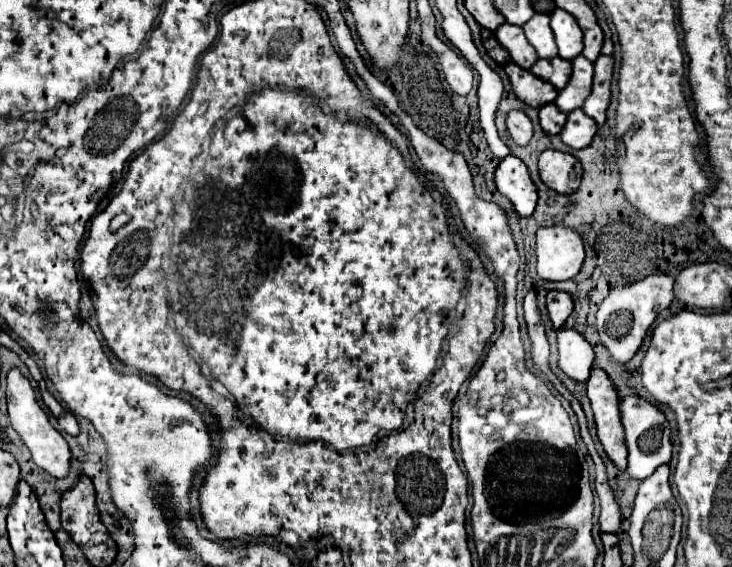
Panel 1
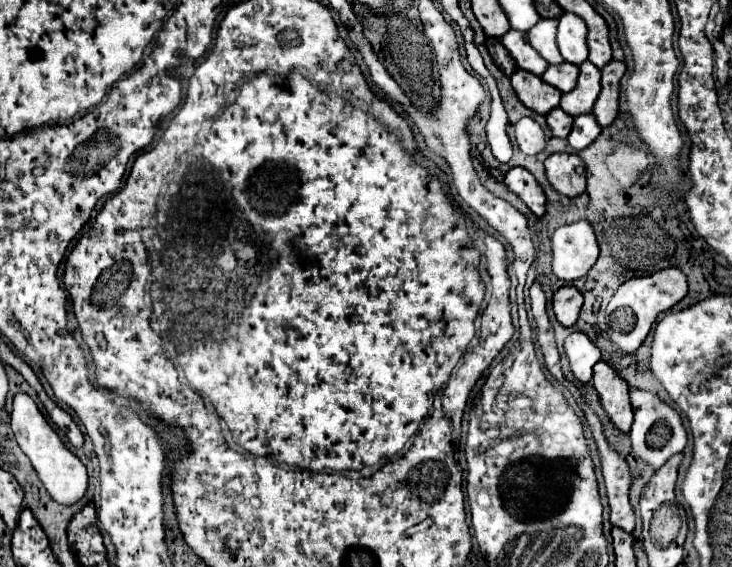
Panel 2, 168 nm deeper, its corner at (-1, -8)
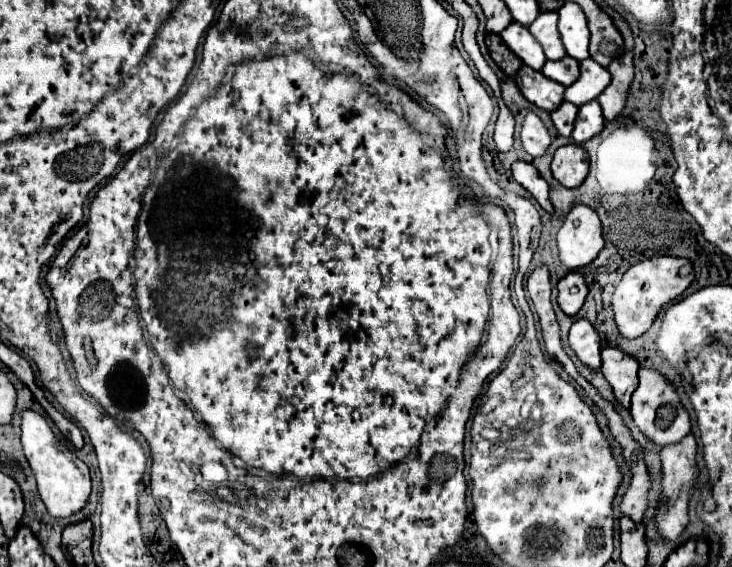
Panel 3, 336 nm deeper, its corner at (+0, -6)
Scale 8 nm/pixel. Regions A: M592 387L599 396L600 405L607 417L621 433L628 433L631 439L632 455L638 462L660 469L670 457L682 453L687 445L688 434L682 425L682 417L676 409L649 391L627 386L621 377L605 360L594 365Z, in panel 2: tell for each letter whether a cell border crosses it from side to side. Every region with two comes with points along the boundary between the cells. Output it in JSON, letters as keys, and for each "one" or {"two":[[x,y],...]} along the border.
{"A":{"two":[[631,389],[629,391],[629,402],[633,410],[633,419],[628,434]]}}

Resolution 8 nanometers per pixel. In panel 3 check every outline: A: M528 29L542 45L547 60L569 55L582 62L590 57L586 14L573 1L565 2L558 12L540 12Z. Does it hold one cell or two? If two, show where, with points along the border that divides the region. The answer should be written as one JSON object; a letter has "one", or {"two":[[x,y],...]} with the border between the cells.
{"A":{"two":[[558,12],[556,26],[567,54]]}}

